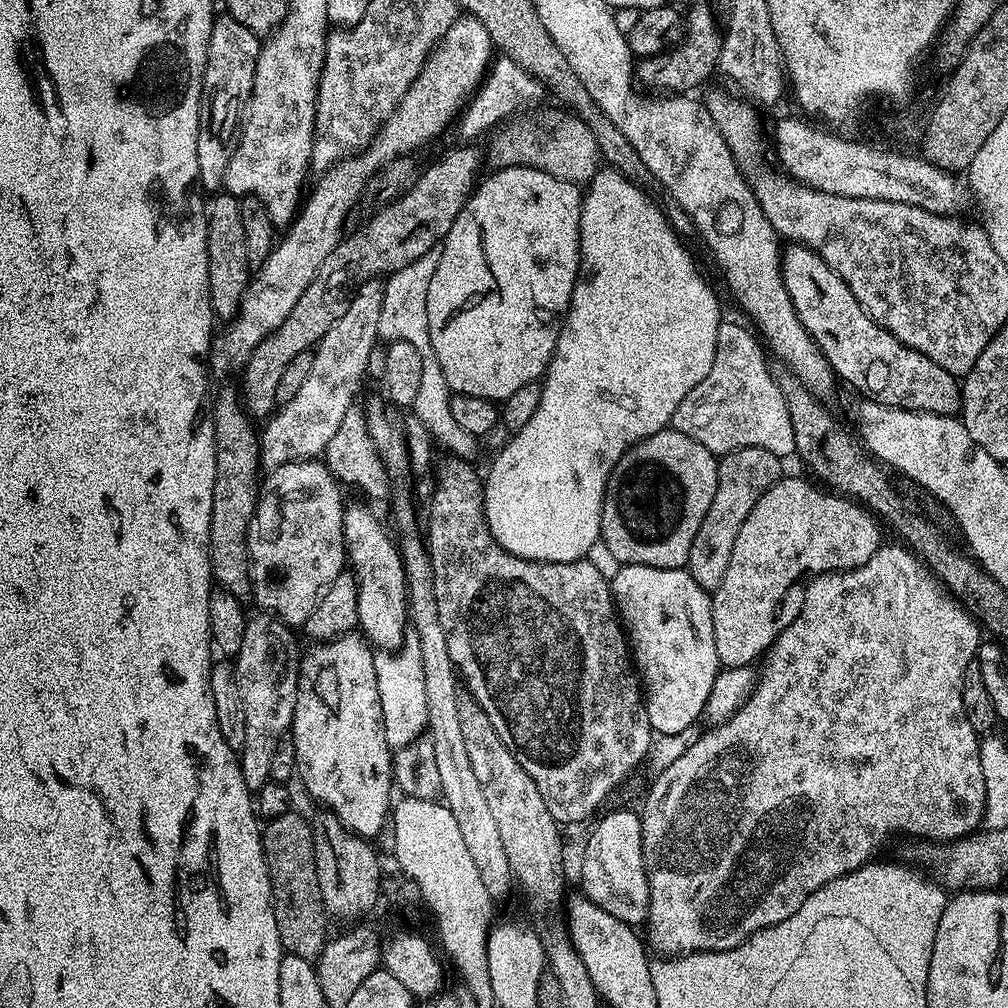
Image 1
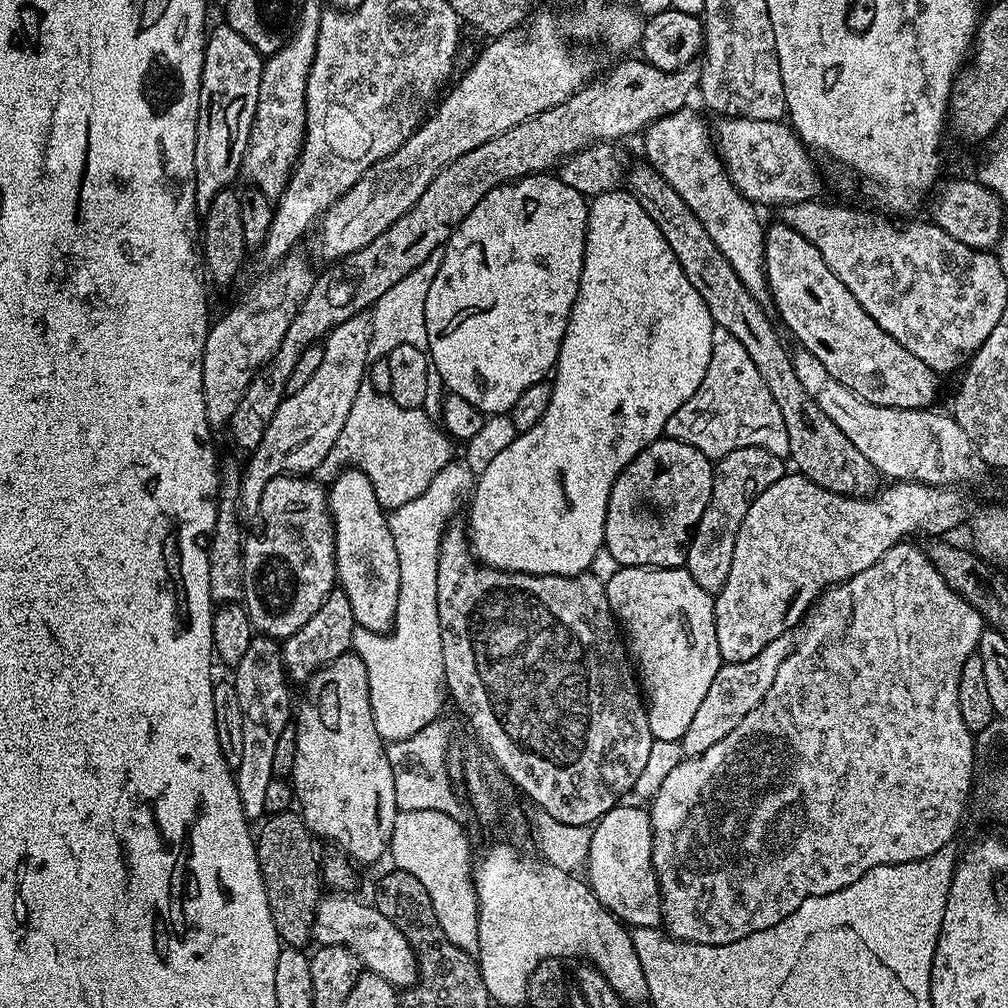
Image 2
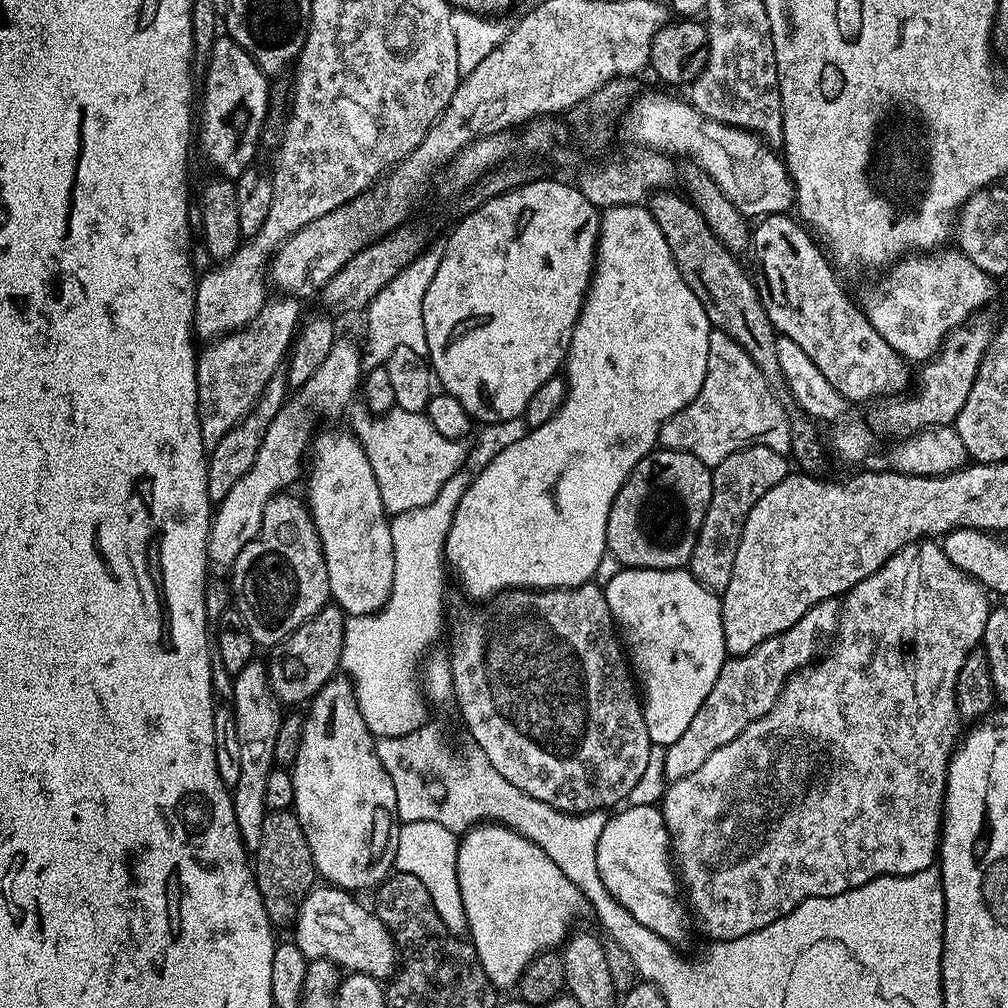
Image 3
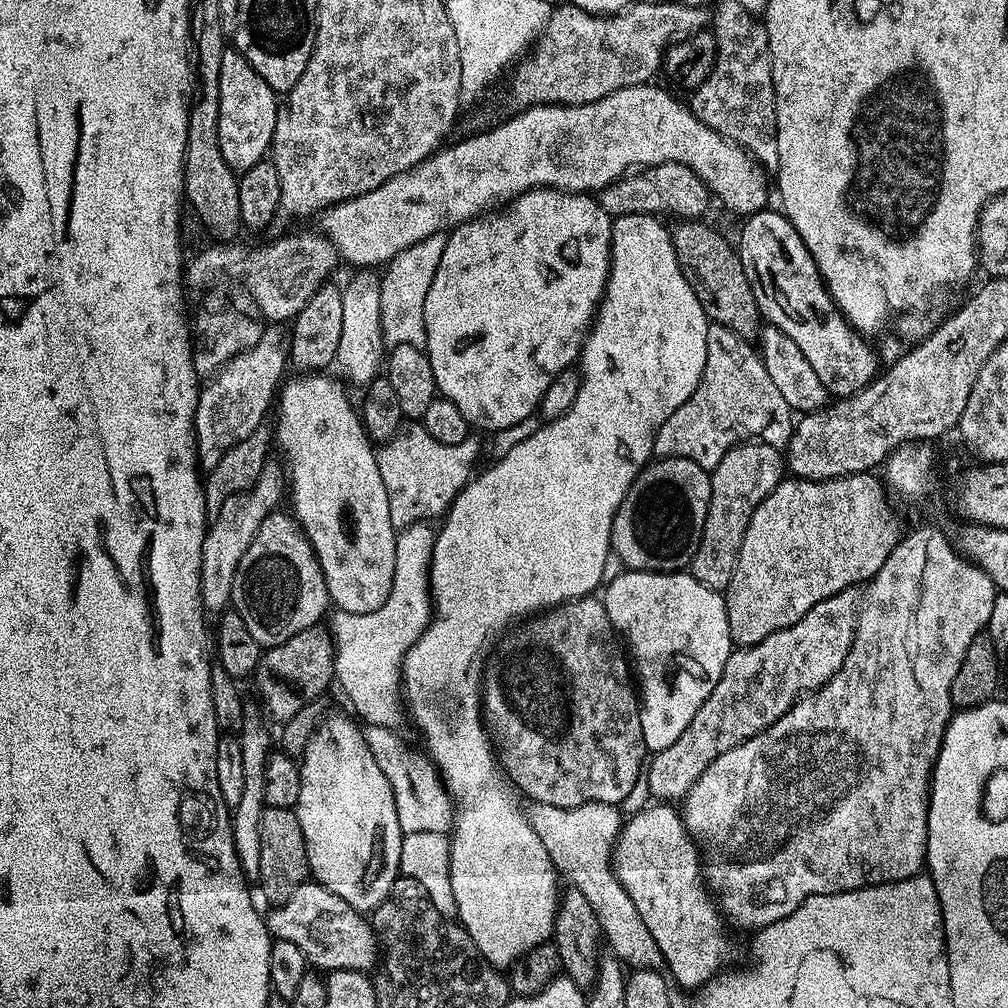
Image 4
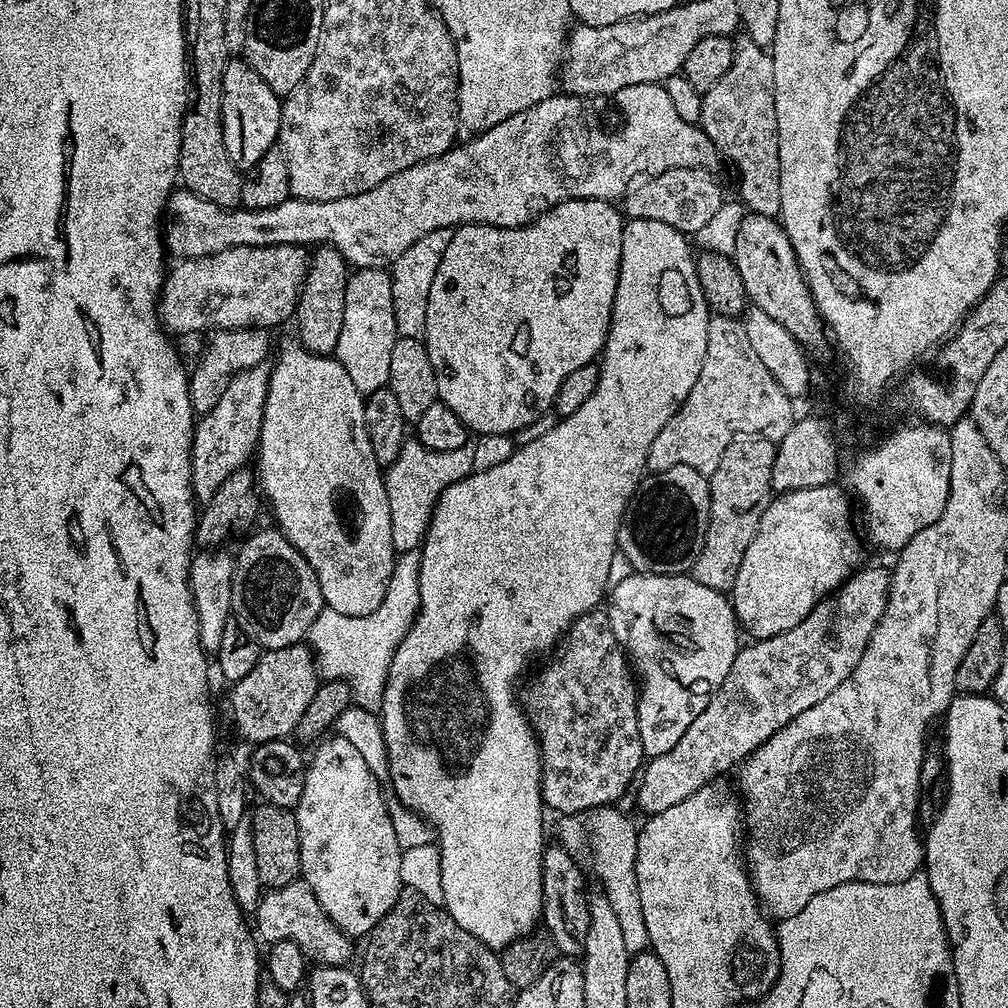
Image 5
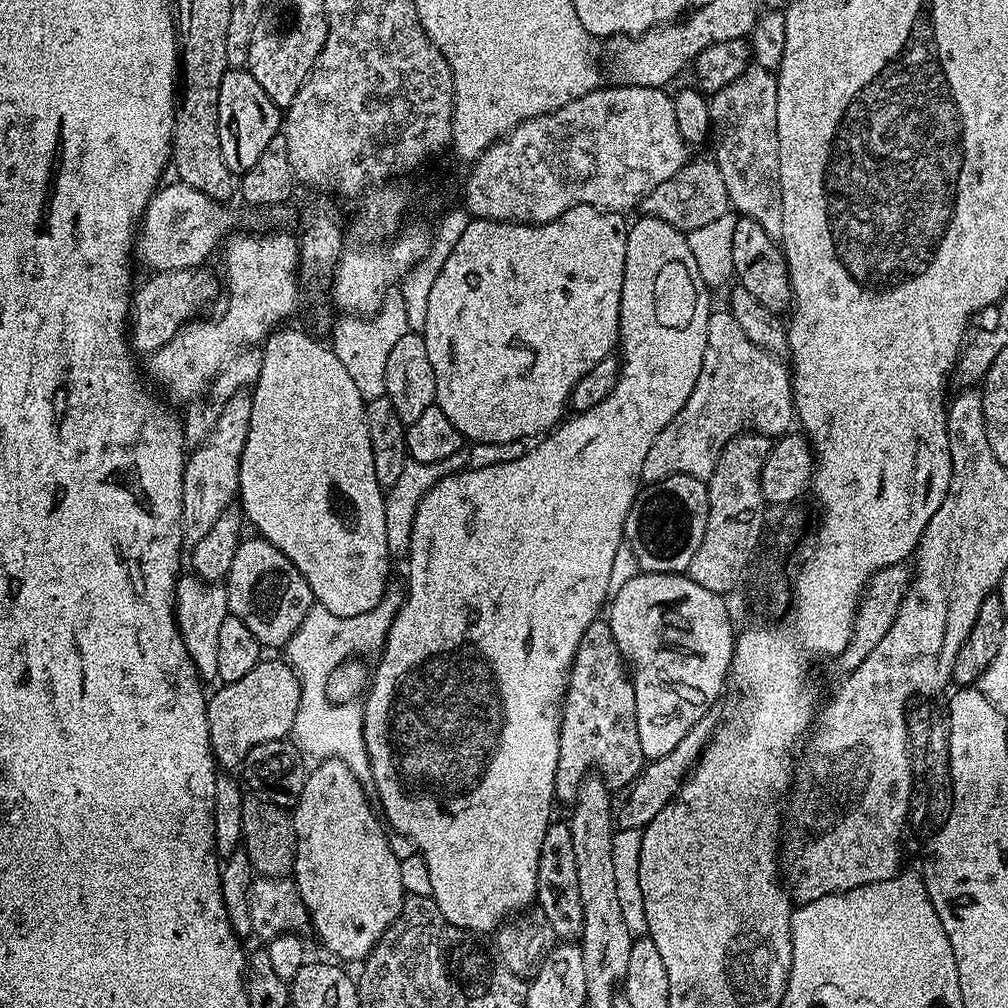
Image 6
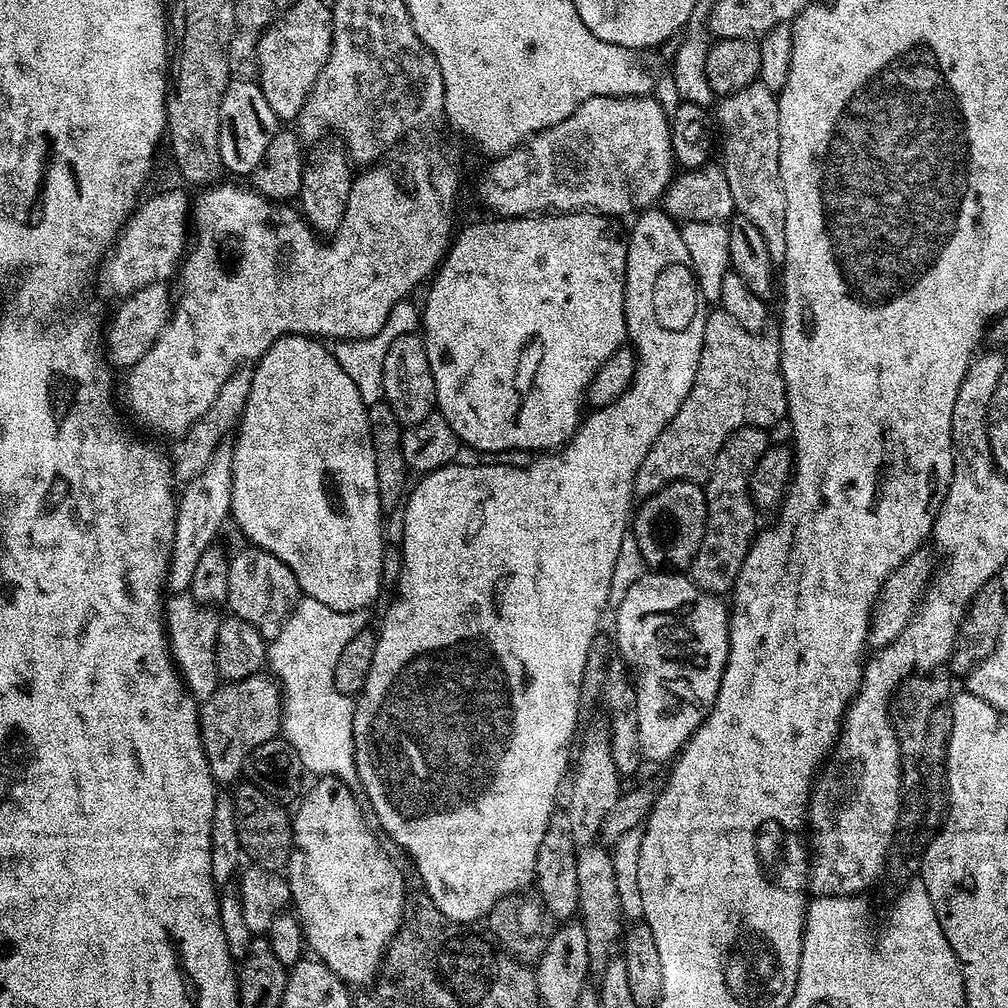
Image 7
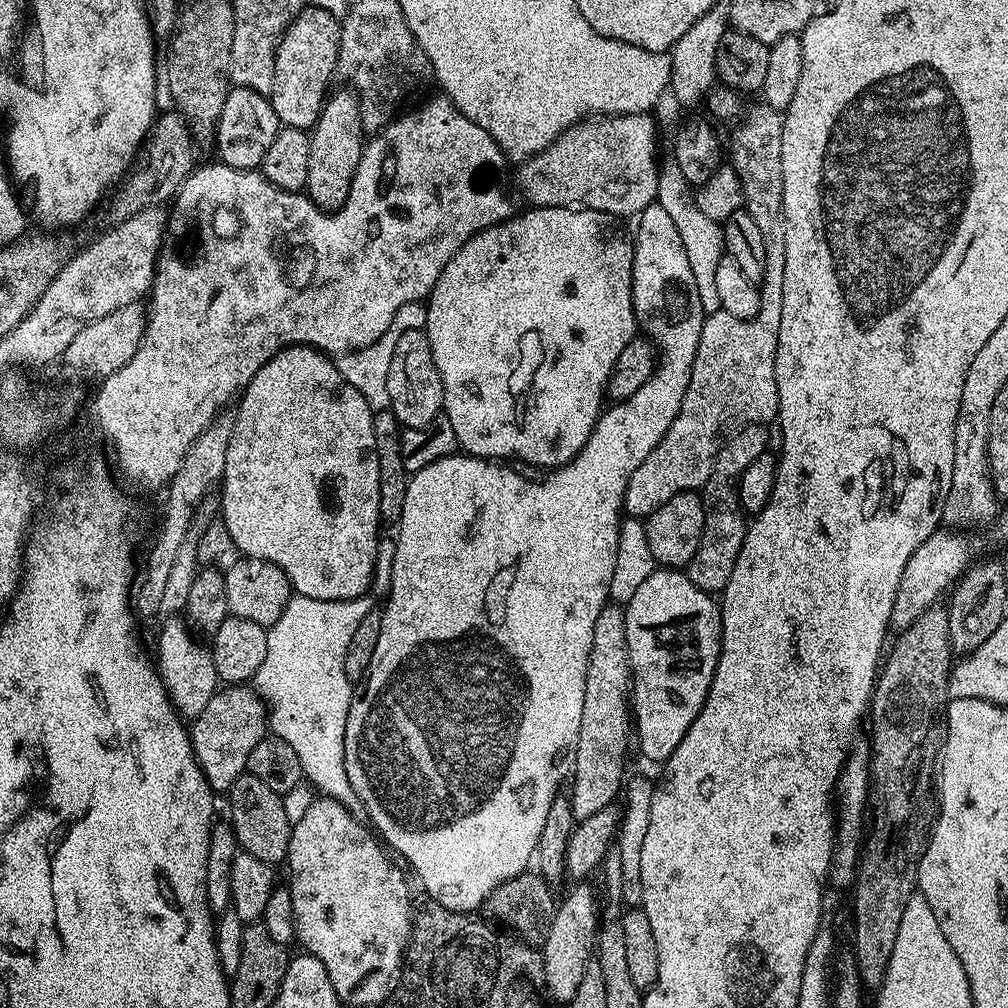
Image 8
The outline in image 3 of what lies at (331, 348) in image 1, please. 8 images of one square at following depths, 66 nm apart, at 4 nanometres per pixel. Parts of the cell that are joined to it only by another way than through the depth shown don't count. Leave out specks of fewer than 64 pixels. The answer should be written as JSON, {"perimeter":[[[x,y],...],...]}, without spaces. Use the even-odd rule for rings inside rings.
{"perimeter":[[[337,338],[330,355],[322,362],[322,366],[318,366],[314,378],[302,385],[285,403],[284,408],[278,410],[278,414],[270,422],[270,430],[266,430],[266,438],[262,438],[262,446],[258,446],[258,458],[254,458],[254,466],[250,466],[248,473],[234,482],[226,498],[218,501],[212,518],[212,528],[208,531],[209,565],[215,569],[231,569],[238,554],[242,554],[245,546],[258,534],[266,502],[272,496],[281,495],[285,490],[291,489],[288,487],[299,478],[300,471],[302,476],[306,468],[306,457],[317,431],[315,412],[336,412],[343,404],[351,402],[355,392],[357,395],[362,384],[361,353],[361,349],[356,349],[350,341]]]}

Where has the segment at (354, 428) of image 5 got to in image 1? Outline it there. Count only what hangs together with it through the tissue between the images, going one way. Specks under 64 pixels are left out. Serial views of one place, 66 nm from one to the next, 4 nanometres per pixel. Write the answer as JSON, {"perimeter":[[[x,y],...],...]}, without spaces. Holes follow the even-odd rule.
{"perimeter":[[[349,503],[344,510],[344,551],[347,563],[354,569],[358,586],[359,631],[363,633],[368,643],[377,649],[398,649],[406,637],[404,627],[408,628],[410,624],[410,605],[408,603],[408,584],[404,574],[404,558],[397,541],[392,541],[384,533],[379,518],[366,505]]]}

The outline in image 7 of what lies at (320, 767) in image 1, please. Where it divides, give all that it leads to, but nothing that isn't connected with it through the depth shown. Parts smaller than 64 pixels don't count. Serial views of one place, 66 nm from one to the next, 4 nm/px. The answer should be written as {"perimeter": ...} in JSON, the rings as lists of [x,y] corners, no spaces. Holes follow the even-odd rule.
{"perimeter":[[[335,776],[319,777],[315,783],[312,789],[309,787],[303,793],[292,816],[292,853],[286,869],[292,895],[290,904],[293,909],[296,907],[294,915],[300,921],[304,942],[311,955],[330,966],[330,970],[334,970],[334,974],[338,974],[345,984],[368,986],[375,981],[388,944],[403,921],[406,899],[404,880],[395,862],[388,857],[387,850],[380,845],[381,837],[374,831],[373,825],[364,821],[359,802],[344,785],[347,783]]]}

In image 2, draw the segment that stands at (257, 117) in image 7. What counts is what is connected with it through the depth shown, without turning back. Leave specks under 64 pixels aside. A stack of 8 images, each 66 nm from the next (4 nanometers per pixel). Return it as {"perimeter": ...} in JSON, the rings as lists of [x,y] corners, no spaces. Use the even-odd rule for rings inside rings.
{"perimeter":[[[220,22],[216,29],[207,33],[204,42],[204,61],[202,62],[202,74],[200,75],[200,105],[198,106],[198,126],[196,127],[196,141],[194,142],[194,174],[196,175],[196,211],[203,214],[210,210],[210,202],[214,202],[214,198],[220,192],[231,189],[232,183],[235,182],[236,176],[241,175],[244,167],[244,155],[246,154],[246,146],[250,138],[250,130],[254,122],[254,114],[258,106],[258,86],[262,82],[262,70],[264,69],[265,57],[260,55],[258,50],[254,50],[254,46],[250,46],[250,42],[246,42],[246,38],[242,38],[242,34],[238,34],[238,30],[234,30],[227,22]]]}

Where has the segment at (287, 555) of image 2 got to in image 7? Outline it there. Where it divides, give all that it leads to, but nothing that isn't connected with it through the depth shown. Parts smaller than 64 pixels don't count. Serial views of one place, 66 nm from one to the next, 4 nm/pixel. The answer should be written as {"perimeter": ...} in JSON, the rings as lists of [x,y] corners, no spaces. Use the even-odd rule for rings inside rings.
{"perimeter":[[[248,546],[245,549],[245,552],[229,559],[229,592],[226,604],[231,615],[250,622],[250,626],[254,626],[254,630],[258,630],[265,641],[271,642],[284,629],[286,618],[296,609],[296,602],[301,599],[302,593],[286,562],[262,548]]]}

